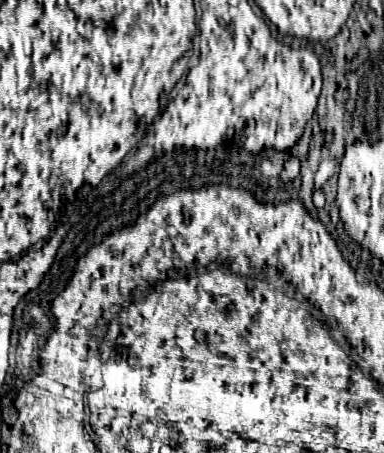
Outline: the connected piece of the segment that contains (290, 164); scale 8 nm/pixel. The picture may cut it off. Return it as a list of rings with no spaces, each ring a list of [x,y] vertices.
[[[290,156],[290,158],[288,158],[284,163],[284,168],[280,174],[281,180],[286,183],[295,179],[298,176],[298,170],[300,170],[300,167],[299,159]]]

